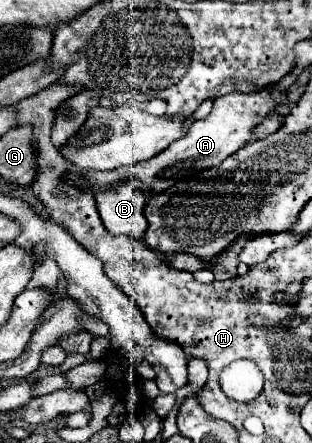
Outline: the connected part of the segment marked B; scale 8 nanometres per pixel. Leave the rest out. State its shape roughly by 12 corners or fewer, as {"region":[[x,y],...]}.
{"region":[[137,180],[97,190],[109,234],[143,240],[145,194]]}

